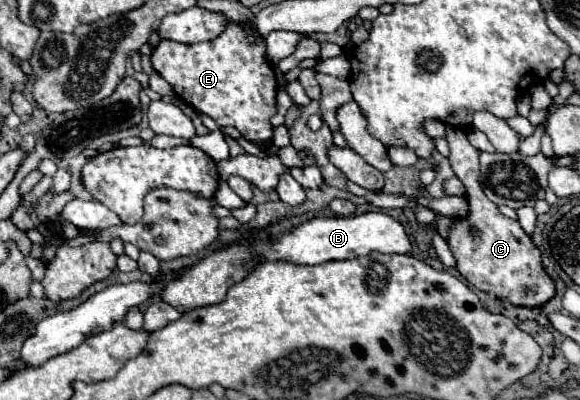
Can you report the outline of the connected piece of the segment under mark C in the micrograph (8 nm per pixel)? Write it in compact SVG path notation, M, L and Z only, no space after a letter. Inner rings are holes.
M445 125L447 143L451 149L449 161L455 175L467 189L465 199L469 201L469 215L463 223L457 223L449 233L449 249L457 261L457 271L467 279L469 285L479 291L493 293L499 299L507 299L513 305L541 307L555 295L553 281L543 271L541 253L533 245L531 237L519 227L515 219L507 219L497 211L497 205L491 203L479 187L479 151L467 141L467 135L461 129ZM469 225L479 229L479 239L473 239Z

